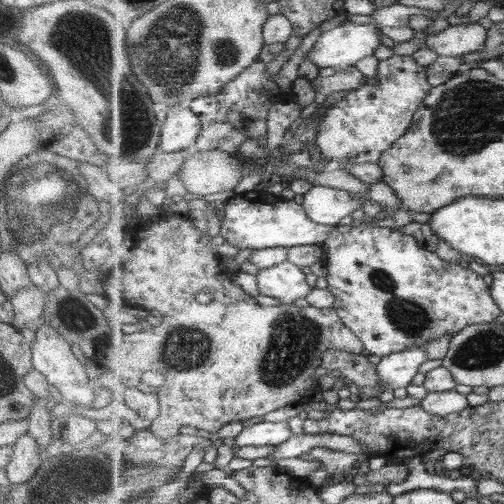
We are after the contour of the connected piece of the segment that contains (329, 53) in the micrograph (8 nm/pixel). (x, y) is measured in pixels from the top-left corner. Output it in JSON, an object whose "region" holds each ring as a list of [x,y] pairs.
{"region":[[[351,20],[344,22],[338,28],[323,32],[315,47],[309,52],[306,58],[314,61],[319,69],[333,68],[344,70],[358,65],[358,62],[368,56],[374,56],[380,45],[389,43],[382,34],[377,23],[372,21],[369,24],[357,24]]]}

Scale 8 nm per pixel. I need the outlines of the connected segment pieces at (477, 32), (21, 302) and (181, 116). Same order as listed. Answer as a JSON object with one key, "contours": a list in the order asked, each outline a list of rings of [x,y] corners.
{"contours":[[[[462,23],[427,36],[425,46],[436,50],[439,56],[464,57],[486,49],[489,30],[480,23]]],[[[30,284],[28,288],[18,290],[12,298],[9,298],[15,314],[12,326],[22,330],[27,322],[38,322],[47,303],[44,297],[49,299],[49,294]]],[[[170,106],[162,128],[162,152],[180,152],[195,149],[201,132],[203,120],[192,107]]]]}

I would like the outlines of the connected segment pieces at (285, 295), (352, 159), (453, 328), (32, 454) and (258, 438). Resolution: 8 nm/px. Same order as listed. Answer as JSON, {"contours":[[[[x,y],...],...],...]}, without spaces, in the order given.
{"contours":[[[[290,261],[260,269],[257,278],[260,294],[273,296],[281,303],[293,303],[300,298],[307,298],[315,290],[308,284],[302,267]]],[[[400,56],[381,60],[380,74],[376,76],[378,84],[365,83],[360,90],[350,91],[344,99],[327,110],[327,115],[321,120],[318,128],[318,147],[321,153],[332,166],[346,169],[351,164],[362,164],[363,162],[379,163],[386,152],[394,147],[413,126],[417,112],[425,106],[425,100],[435,88],[430,84],[428,69],[422,66],[416,57]]],[[[354,223],[336,226],[323,246],[329,272],[324,283],[337,296],[336,310],[365,342],[368,354],[384,358],[502,316],[502,307],[484,276],[422,248],[412,235]]],[[[28,433],[23,434],[14,444],[12,458],[3,468],[10,485],[25,484],[40,468],[42,456],[38,443]]],[[[287,421],[253,424],[243,429],[236,438],[239,447],[242,446],[275,446],[278,447],[294,436]]]]}

